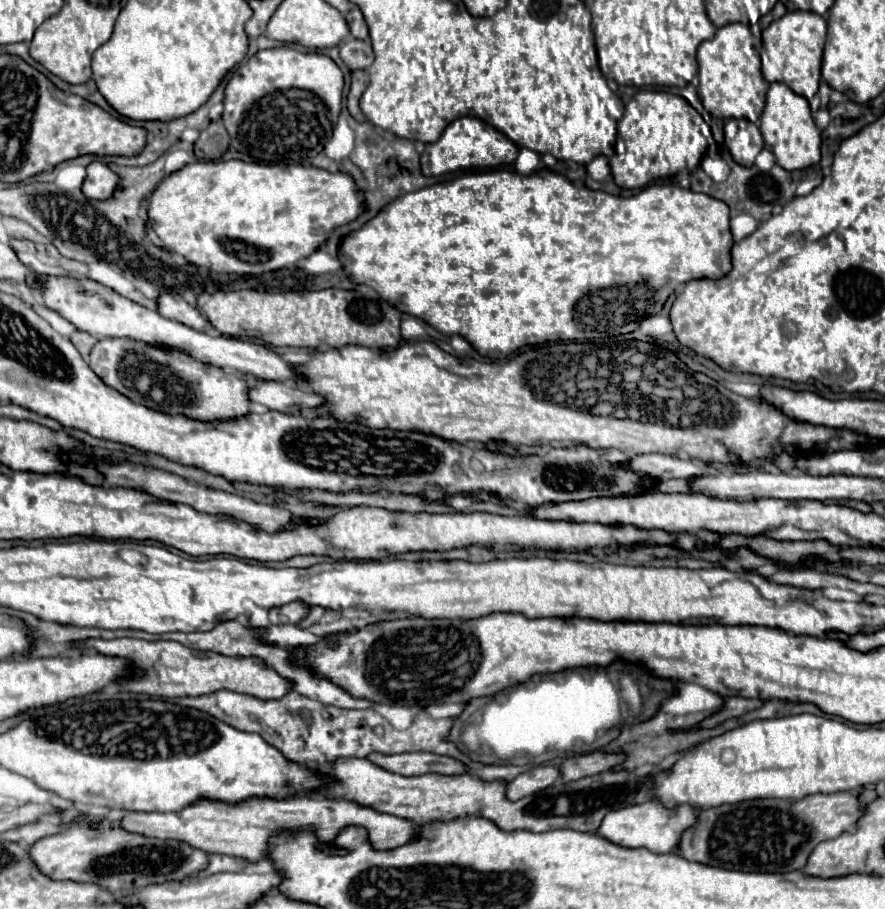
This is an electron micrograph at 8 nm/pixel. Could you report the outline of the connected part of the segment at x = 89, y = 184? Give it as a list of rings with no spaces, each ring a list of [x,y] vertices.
[[[92,162],[88,168],[88,176],[84,180],[82,192],[90,200],[106,200],[120,188],[120,178],[102,162]]]

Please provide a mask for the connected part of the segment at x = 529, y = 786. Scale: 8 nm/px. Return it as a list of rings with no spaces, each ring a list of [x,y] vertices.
[[[552,764],[536,766],[528,772],[518,774],[512,782],[506,784],[506,798],[516,802],[524,796],[530,796],[534,792],[540,792],[540,790],[548,788],[558,778],[560,778],[560,770],[556,766],[552,766]]]

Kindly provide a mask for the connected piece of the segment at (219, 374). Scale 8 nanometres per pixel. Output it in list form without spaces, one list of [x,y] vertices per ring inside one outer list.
[[[104,338],[90,352],[90,368],[130,400],[166,414],[184,414],[206,422],[248,414],[248,380],[202,364],[174,348],[158,348],[130,338]]]

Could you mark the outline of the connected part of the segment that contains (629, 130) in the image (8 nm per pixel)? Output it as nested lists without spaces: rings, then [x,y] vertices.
[[[640,90],[626,104],[626,112],[618,120],[618,136],[614,146],[616,152],[610,158],[614,182],[620,188],[636,190],[636,188],[646,188],[658,178],[668,178],[668,176],[676,176],[682,170],[692,170],[700,164],[700,160],[707,152],[707,136],[712,136],[709,125],[682,96],[676,96],[672,92],[660,92],[660,90]]]

